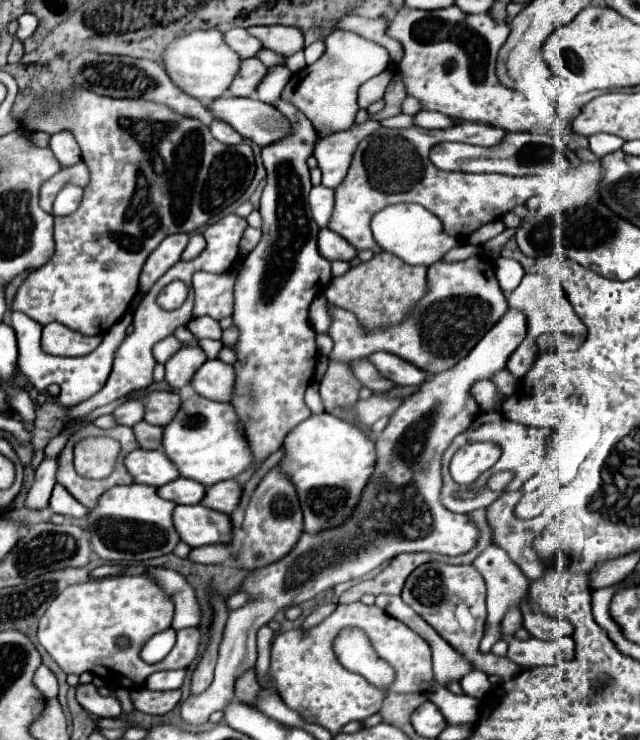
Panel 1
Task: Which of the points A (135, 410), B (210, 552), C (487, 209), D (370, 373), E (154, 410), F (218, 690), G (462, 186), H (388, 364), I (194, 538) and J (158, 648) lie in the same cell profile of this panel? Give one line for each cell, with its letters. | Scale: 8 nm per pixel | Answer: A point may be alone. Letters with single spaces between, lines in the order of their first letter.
A
B
C G
D
E
F
H
I
J

